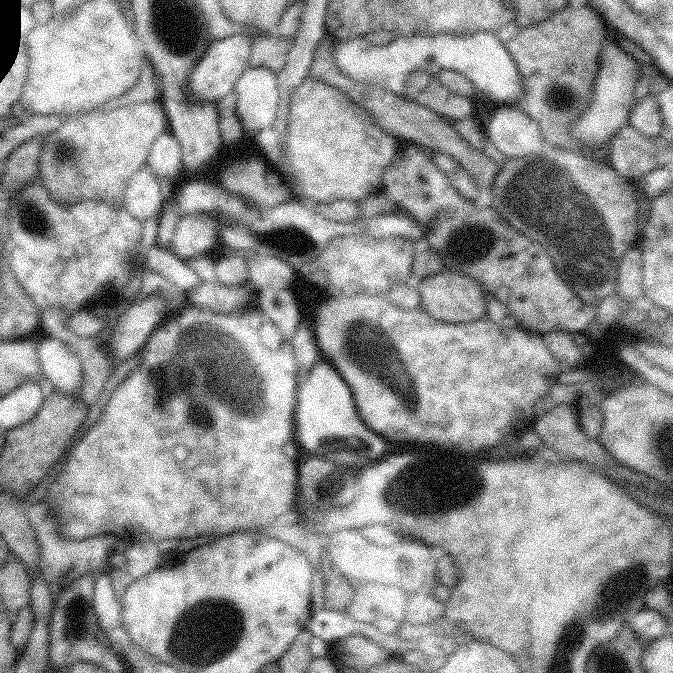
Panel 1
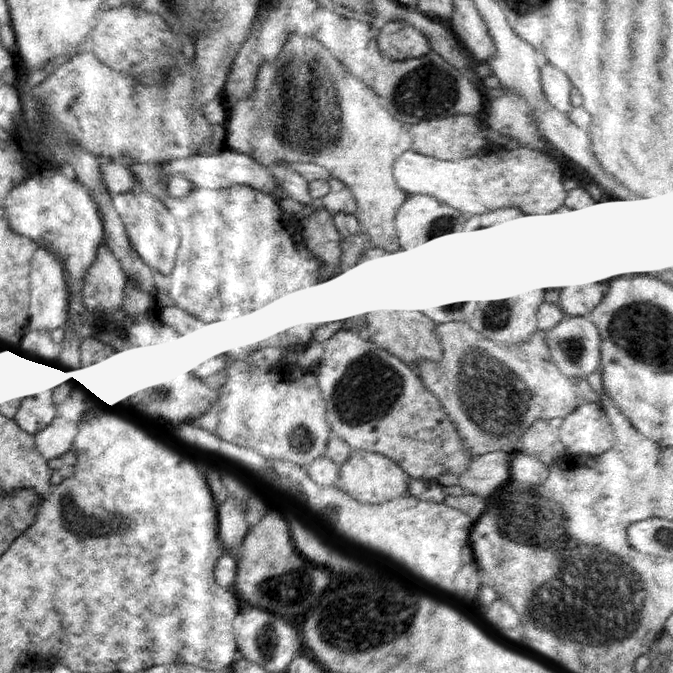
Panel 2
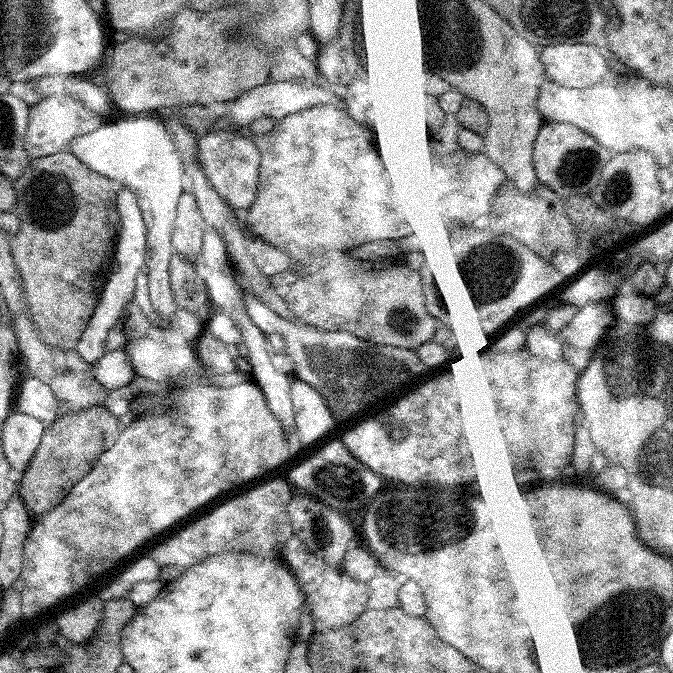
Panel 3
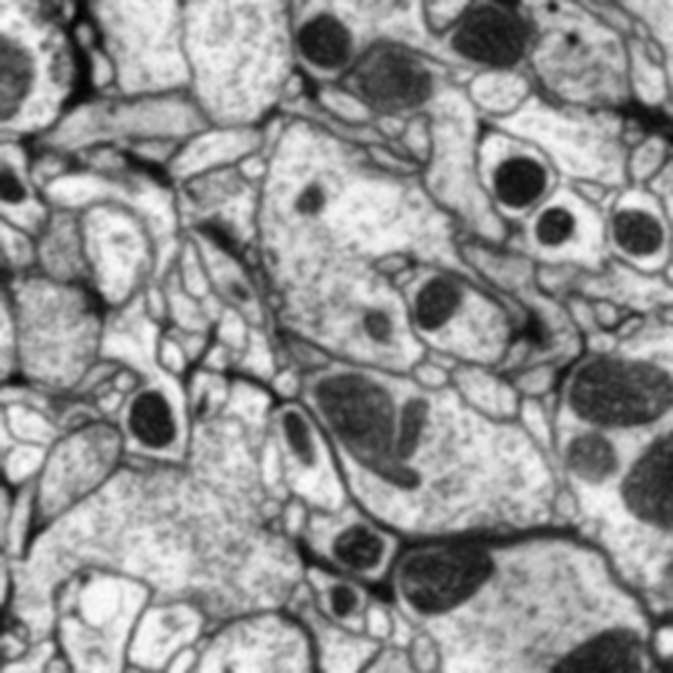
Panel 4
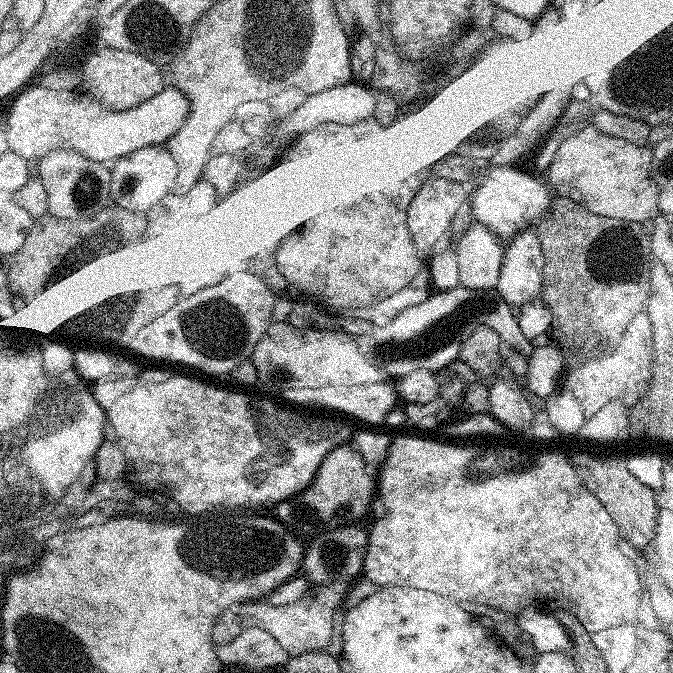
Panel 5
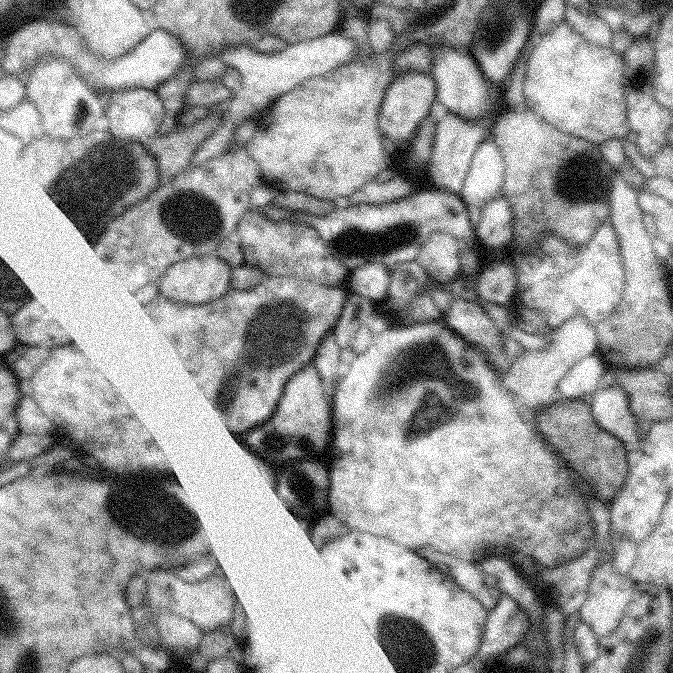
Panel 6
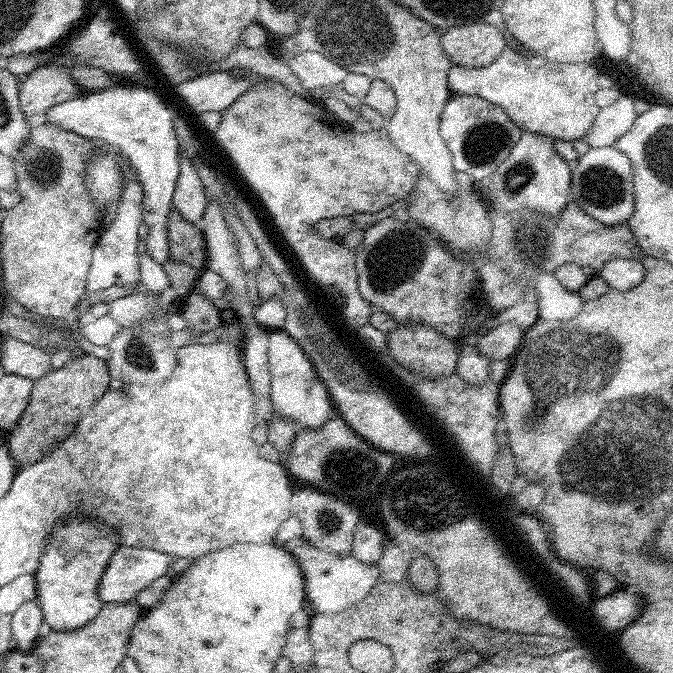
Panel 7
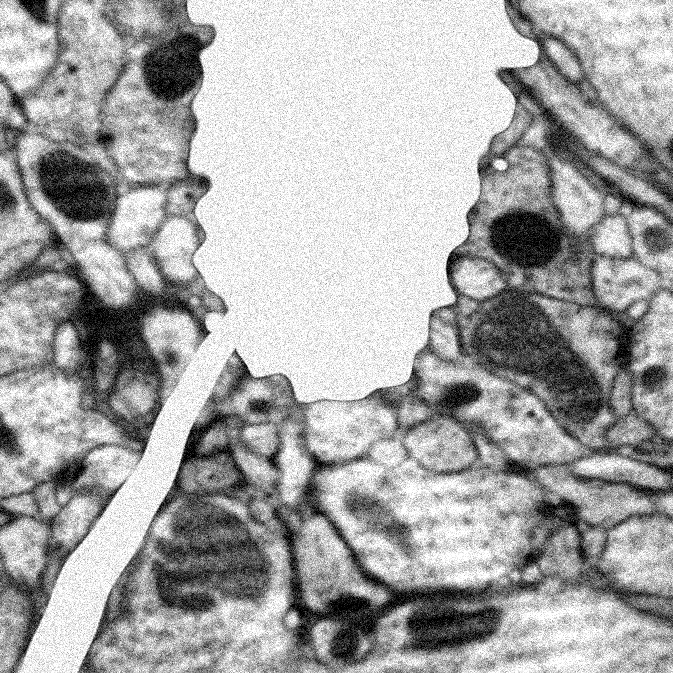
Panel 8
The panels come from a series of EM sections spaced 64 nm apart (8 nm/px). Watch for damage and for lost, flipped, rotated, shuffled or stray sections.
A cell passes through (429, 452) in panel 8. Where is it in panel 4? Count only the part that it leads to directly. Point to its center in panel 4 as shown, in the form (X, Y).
(494, 396)

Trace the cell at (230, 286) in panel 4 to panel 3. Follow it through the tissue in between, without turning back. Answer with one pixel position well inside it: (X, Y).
(503, 412)

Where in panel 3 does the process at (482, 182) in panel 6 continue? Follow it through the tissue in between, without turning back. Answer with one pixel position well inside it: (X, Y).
(114, 304)

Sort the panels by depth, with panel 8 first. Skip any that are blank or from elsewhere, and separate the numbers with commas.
8, 1, 6, 5, 2, 3, 7, 4

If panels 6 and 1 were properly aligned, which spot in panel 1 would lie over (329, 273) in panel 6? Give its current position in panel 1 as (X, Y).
(314, 277)

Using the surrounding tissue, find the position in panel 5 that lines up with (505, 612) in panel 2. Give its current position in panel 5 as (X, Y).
(74, 506)

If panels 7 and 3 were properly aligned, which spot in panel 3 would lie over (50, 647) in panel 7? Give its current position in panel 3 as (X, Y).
(47, 642)

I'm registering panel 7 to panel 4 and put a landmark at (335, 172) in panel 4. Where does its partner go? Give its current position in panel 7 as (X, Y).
(293, 131)

